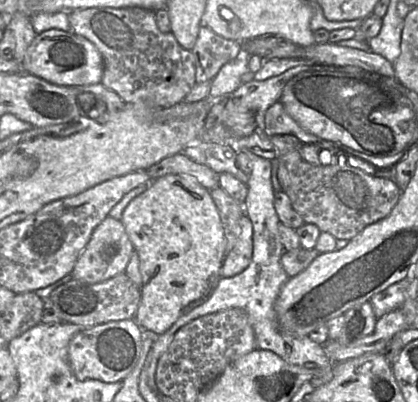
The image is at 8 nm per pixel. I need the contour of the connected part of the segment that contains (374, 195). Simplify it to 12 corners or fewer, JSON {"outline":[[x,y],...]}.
{"outline":[[279,155],[277,177],[305,223],[351,240],[401,190],[348,165]]}

